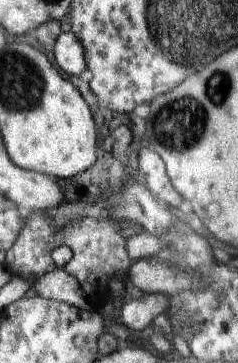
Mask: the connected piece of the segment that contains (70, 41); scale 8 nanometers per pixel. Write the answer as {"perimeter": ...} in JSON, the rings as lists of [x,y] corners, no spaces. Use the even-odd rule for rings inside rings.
{"perimeter":[[[72,30],[62,32],[57,37],[53,54],[57,64],[65,69],[67,75],[79,76],[88,68],[83,44]]]}

